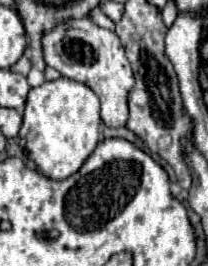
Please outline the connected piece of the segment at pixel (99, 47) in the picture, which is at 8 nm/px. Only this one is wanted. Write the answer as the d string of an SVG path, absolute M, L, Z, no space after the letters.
M89 18L69 20L43 36L43 54L47 66L59 70L65 78L87 84L101 100L101 120L105 126L125 126L129 118L127 96L135 84L131 64L115 32L93 24Z

